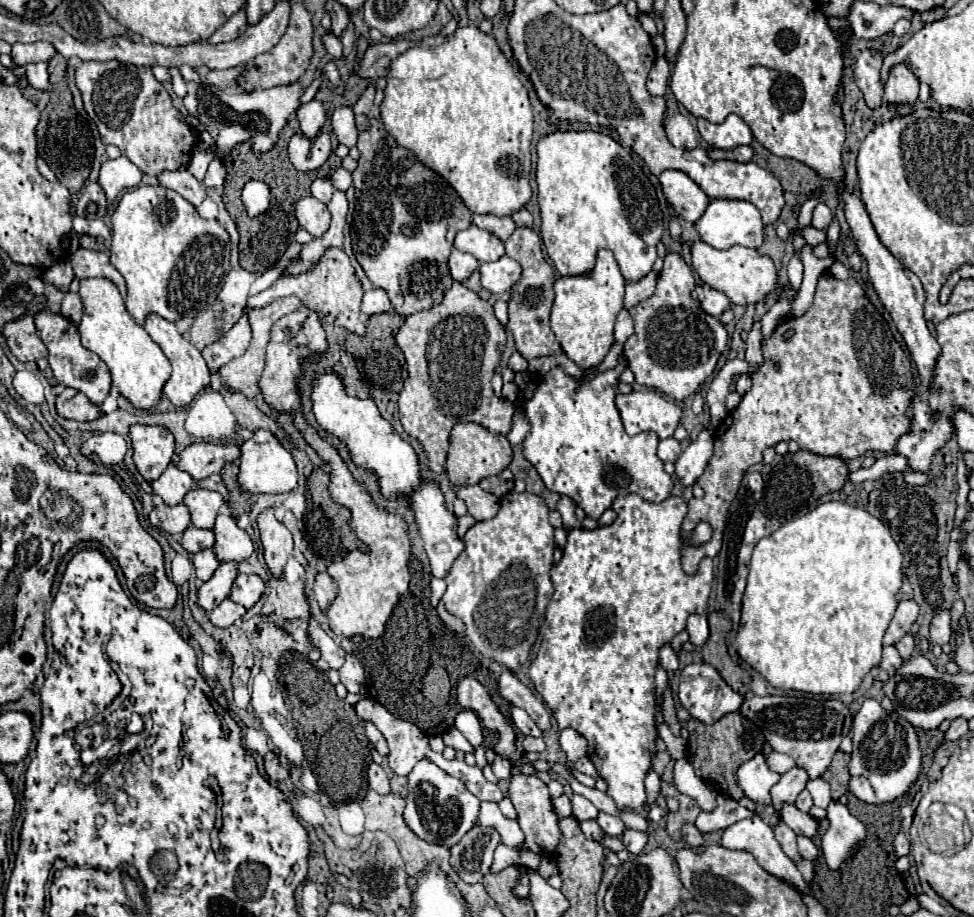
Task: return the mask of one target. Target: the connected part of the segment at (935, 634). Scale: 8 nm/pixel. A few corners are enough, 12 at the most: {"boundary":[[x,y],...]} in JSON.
{"boundary":[[942,610],[930,624],[930,644],[948,644],[950,612]]}

